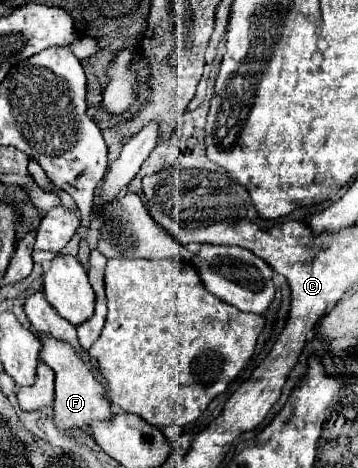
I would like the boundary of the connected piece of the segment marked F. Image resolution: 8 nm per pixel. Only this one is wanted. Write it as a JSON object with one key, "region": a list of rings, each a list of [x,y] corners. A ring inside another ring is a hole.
{"region":[[[49,333],[39,335],[41,351],[39,359],[45,361],[55,373],[55,423],[59,429],[83,429],[93,419],[109,419],[109,401],[103,383],[95,377],[91,367],[67,345],[67,341],[57,341]]]}

